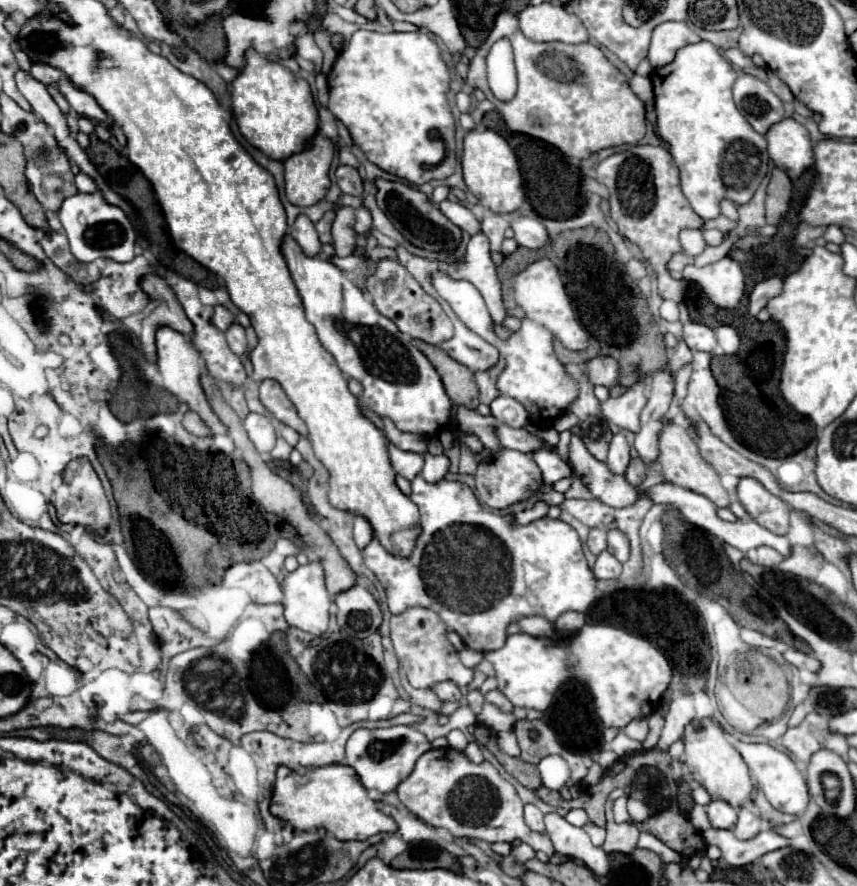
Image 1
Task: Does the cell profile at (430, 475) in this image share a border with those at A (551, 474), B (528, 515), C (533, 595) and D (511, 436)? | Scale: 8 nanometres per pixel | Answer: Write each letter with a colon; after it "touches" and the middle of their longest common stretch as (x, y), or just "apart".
A: apart
B: apart
C: touches (430, 482)
D: apart

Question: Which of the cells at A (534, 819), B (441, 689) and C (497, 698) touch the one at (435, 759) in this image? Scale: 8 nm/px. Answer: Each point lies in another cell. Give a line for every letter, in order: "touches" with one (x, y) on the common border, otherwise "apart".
A: touches (527, 823)
B: apart
C: apart

